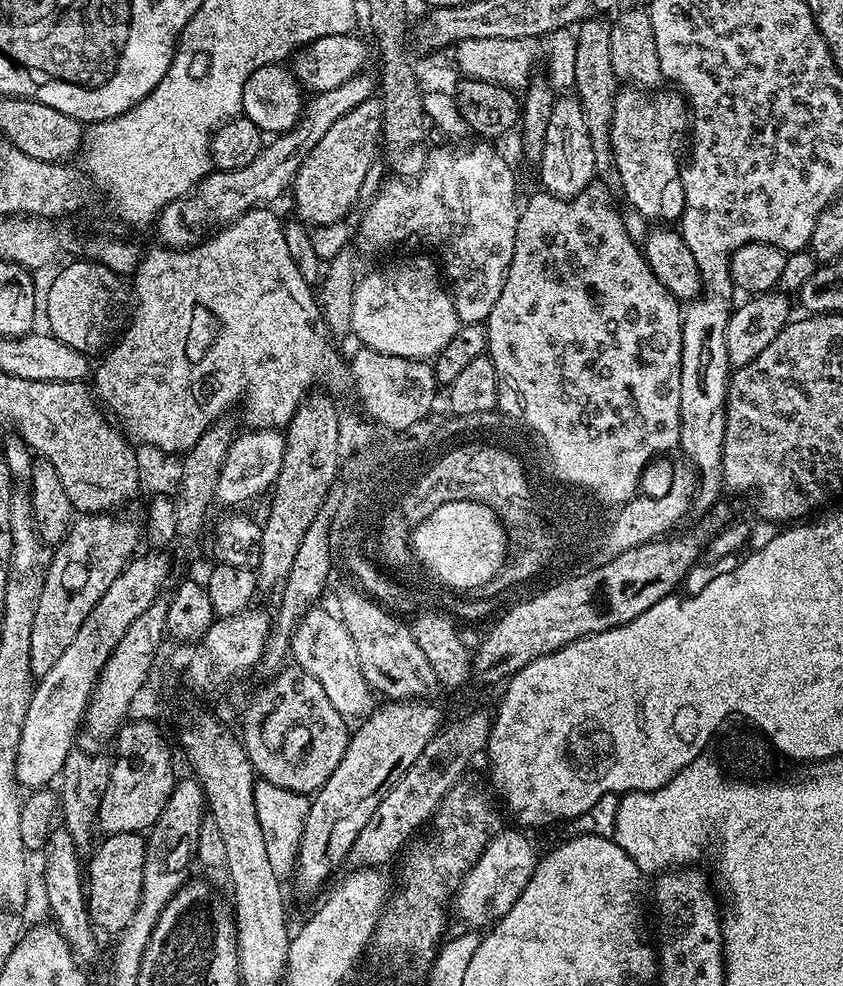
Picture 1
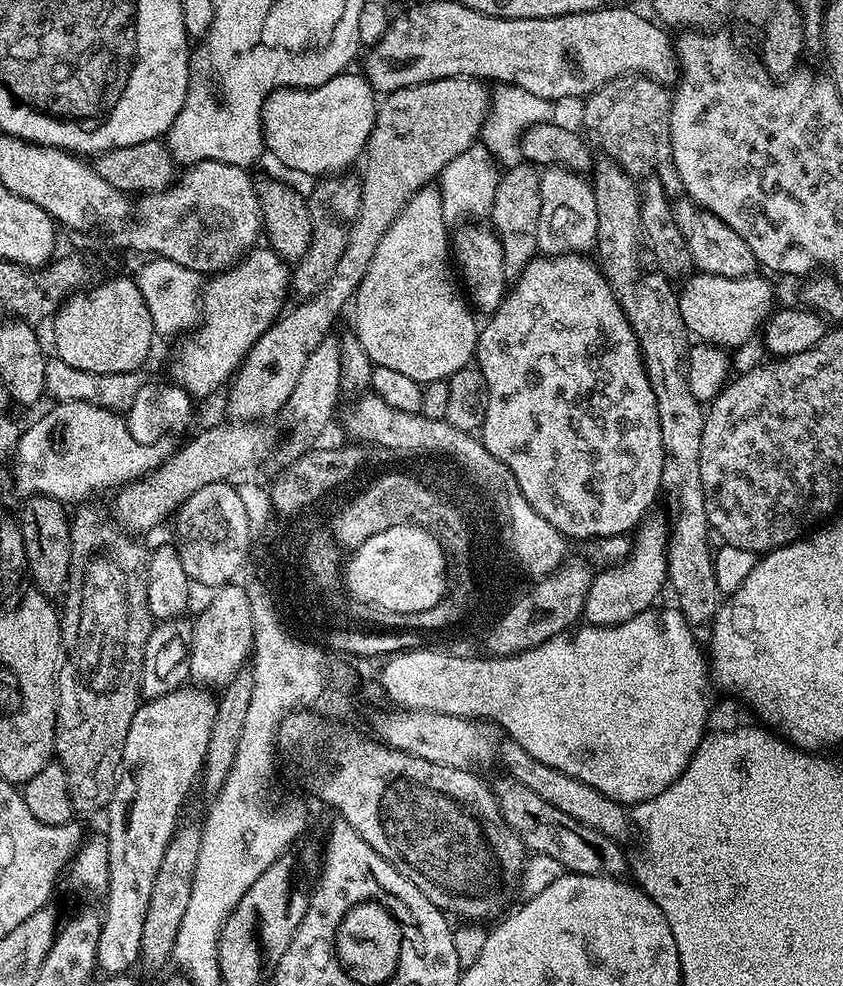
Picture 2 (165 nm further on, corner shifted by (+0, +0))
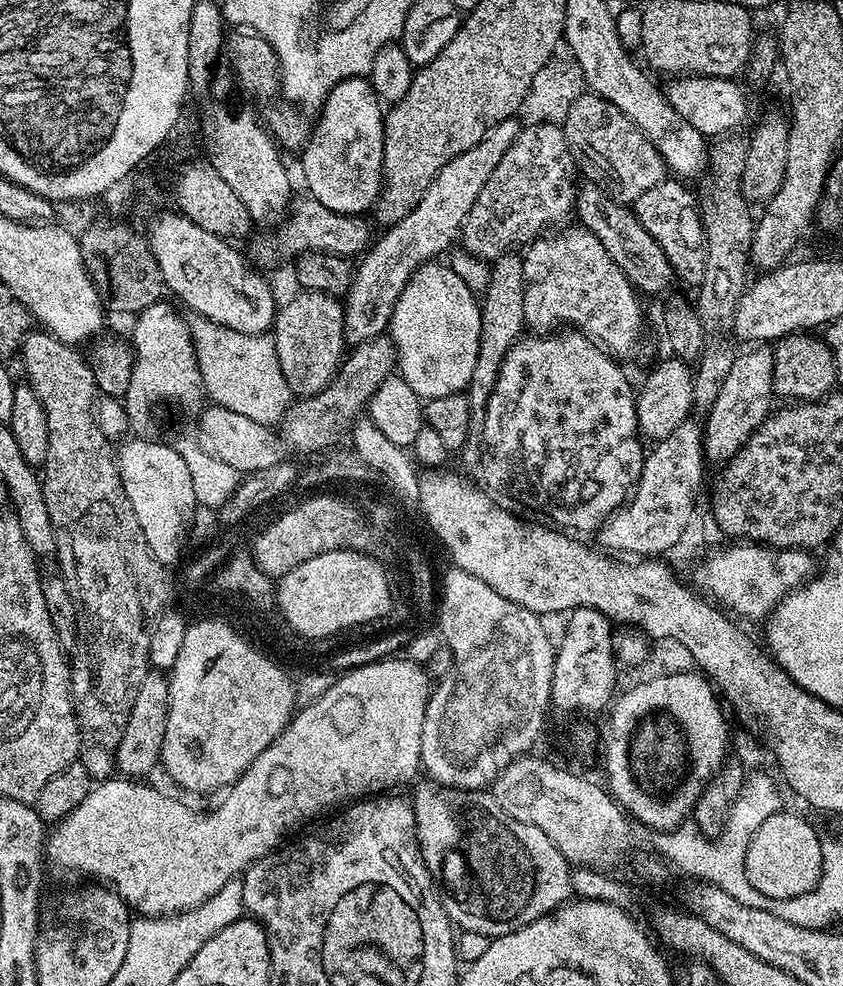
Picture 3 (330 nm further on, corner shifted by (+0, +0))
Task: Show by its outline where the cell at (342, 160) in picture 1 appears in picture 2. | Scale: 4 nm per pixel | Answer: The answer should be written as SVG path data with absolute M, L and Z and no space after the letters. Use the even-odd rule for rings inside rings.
M337 174L321 179L307 197L310 222L312 223L312 241L310 250L298 261L290 272L290 288L300 298L313 296L326 282L330 282L330 274L342 262L342 250L346 250L346 238L350 238L352 223L358 218L362 190L360 180L352 174Z

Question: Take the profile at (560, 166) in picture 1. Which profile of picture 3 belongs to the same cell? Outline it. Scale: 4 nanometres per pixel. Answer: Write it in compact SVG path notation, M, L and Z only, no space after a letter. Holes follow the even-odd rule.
M575 226L576 228L568 228L565 227L563 230L565 232L560 232L557 234L557 236L552 236L553 234L545 234L540 237L538 240L532 241L531 244L527 245L526 251L528 253L523 253L522 259L524 262L524 323L527 325L529 329L532 330L556 330L559 328L556 328L559 326L559 324L568 324L564 326L571 326L573 329L579 330L584 333L585 336L591 336L593 340L596 341L597 344L603 346L613 357L621 358L620 356L628 356L631 354L632 351L636 348L636 343L640 340L640 327L644 324L644 316L642 313L640 313L640 300L641 297L638 295L638 292L635 288L633 288L631 282L629 282L625 276L622 274L622 270L618 270L618 266L614 266L614 258L610 258L610 254L606 254L606 246L602 246L602 242L598 242L598 238L594 238L594 234L592 231L589 230L589 228L585 228L583 226Z

